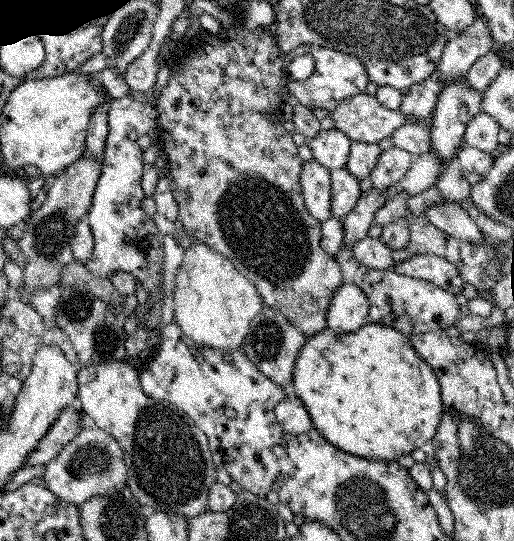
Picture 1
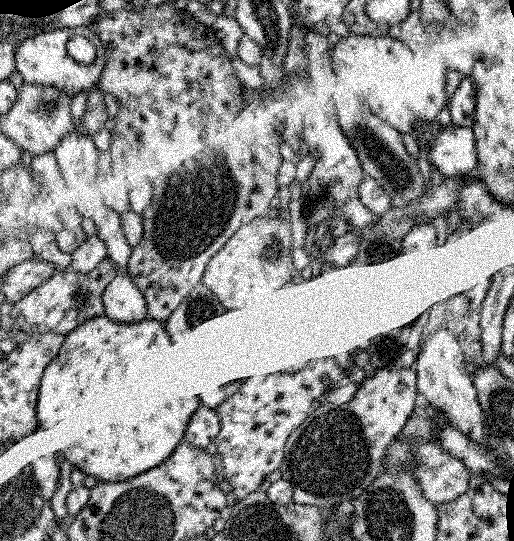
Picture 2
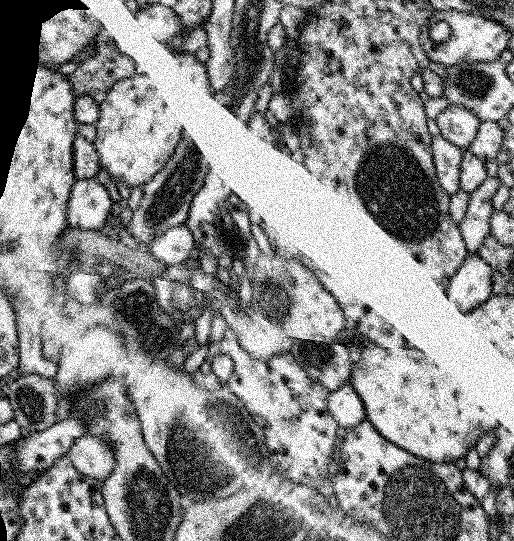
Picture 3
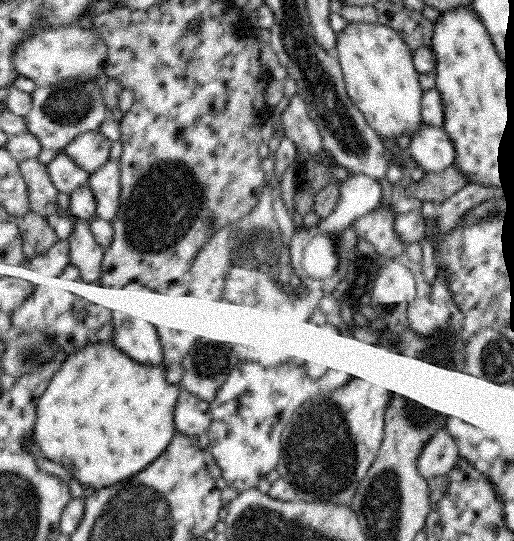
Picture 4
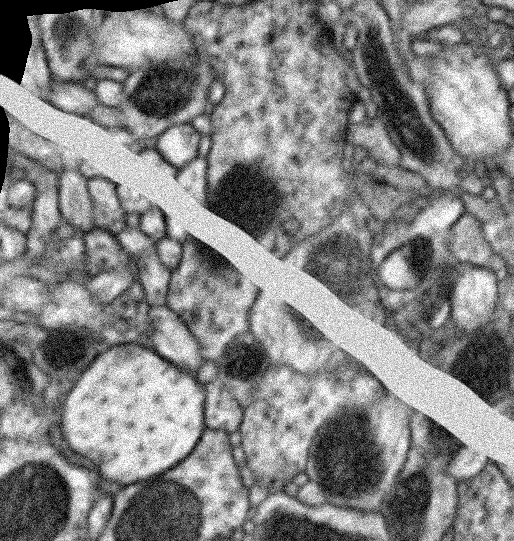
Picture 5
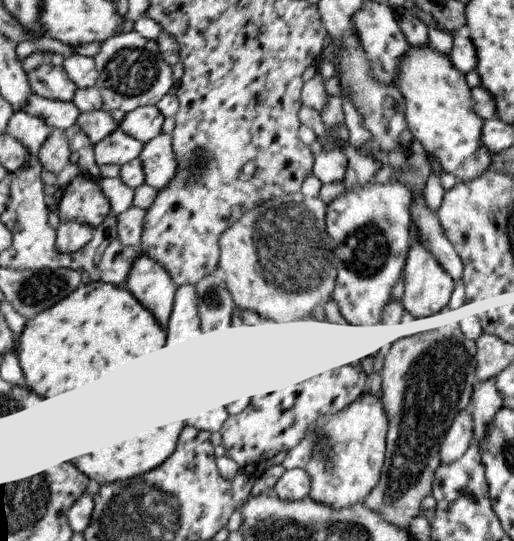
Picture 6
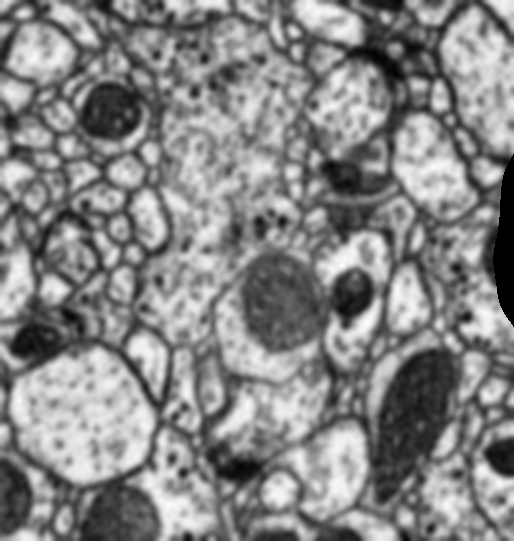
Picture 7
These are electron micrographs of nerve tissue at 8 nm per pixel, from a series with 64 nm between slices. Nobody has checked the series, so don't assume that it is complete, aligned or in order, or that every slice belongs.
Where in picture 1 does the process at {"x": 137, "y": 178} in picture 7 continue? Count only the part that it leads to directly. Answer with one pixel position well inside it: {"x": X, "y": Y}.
{"x": 329, "y": 148}

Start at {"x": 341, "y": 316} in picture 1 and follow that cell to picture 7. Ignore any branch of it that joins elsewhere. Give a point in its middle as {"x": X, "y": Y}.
{"x": 147, "y": 349}

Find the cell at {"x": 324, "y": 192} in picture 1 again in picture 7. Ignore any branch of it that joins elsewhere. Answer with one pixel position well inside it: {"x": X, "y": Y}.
{"x": 146, "y": 208}

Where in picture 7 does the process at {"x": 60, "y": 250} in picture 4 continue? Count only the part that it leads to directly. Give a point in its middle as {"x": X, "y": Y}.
{"x": 55, "y": 290}

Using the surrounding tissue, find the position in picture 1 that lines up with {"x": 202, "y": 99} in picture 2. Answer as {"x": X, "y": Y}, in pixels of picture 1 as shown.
{"x": 195, "y": 111}

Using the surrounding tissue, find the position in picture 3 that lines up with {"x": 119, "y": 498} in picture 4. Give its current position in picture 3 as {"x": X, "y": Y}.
{"x": 429, "y": 476}

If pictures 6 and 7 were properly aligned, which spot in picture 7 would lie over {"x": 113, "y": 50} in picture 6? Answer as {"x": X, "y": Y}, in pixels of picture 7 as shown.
{"x": 88, "y": 92}

